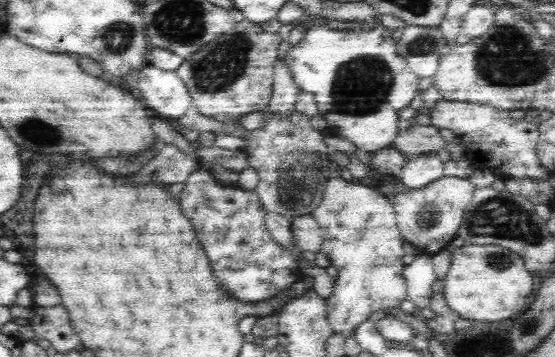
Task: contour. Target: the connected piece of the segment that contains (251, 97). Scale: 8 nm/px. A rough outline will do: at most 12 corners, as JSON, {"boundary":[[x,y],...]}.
{"boundary":[[237,17],[177,68],[194,108],[236,123],[270,103],[282,42]]}

